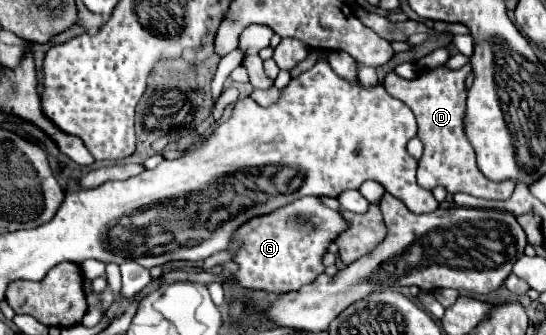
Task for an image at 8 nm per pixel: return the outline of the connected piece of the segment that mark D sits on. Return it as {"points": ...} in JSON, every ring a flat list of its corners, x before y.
{"points":[[445,64,423,70,413,80,405,80,395,72,387,72,383,86,385,90,399,98,409,100,413,114,419,124,419,140,425,144,425,154,419,160,417,168,417,184,425,190,433,190,435,186,445,186,447,192,457,194,465,192,477,198,487,200,507,200,513,192,513,182,491,182,487,180,475,164,475,152,465,134,465,110,467,110,467,94,465,94,465,78,469,76,471,66,465,64,459,70,451,70]]}

